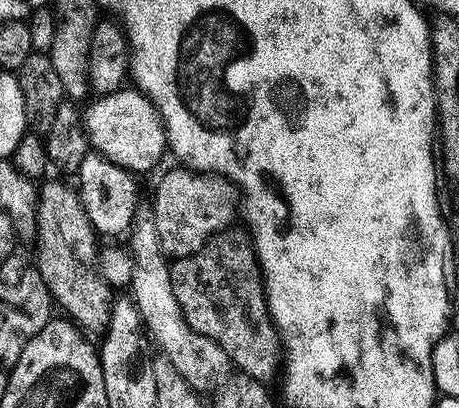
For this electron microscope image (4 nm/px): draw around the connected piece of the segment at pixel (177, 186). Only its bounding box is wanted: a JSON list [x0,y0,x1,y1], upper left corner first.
[152,166,236,257]

